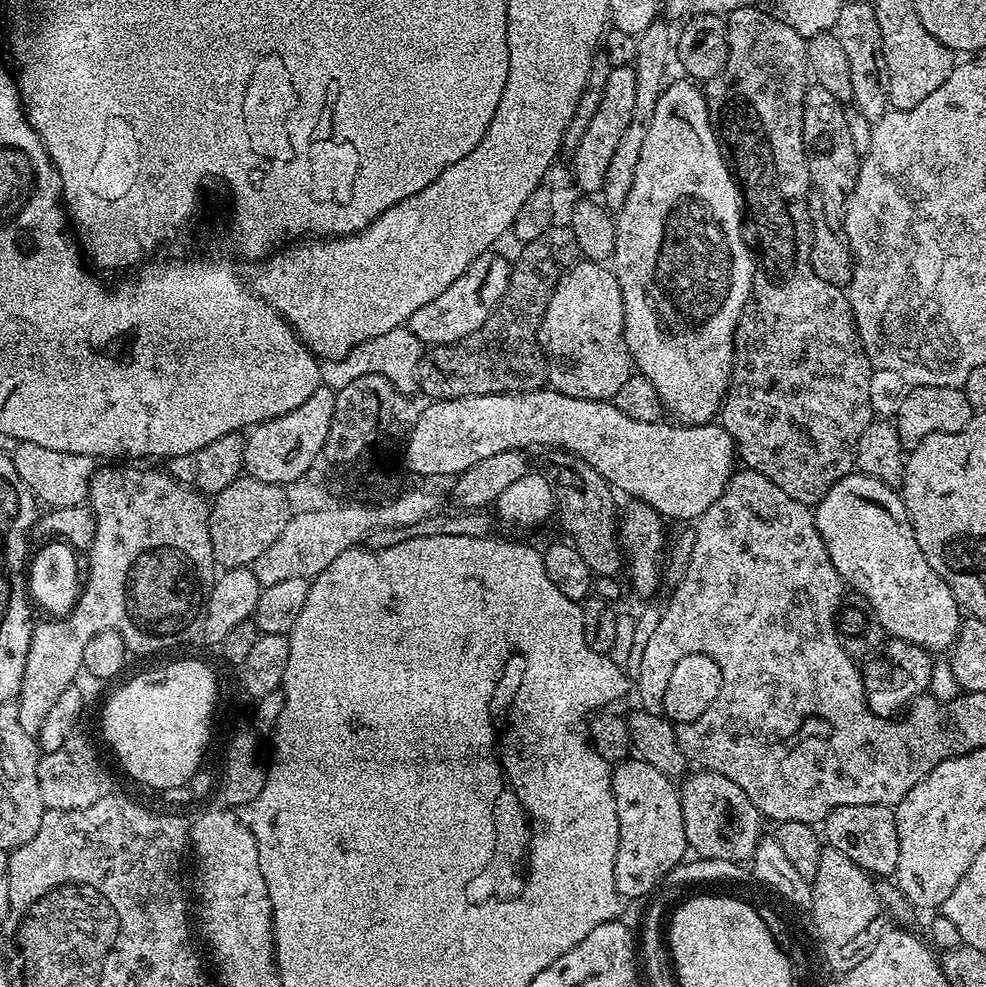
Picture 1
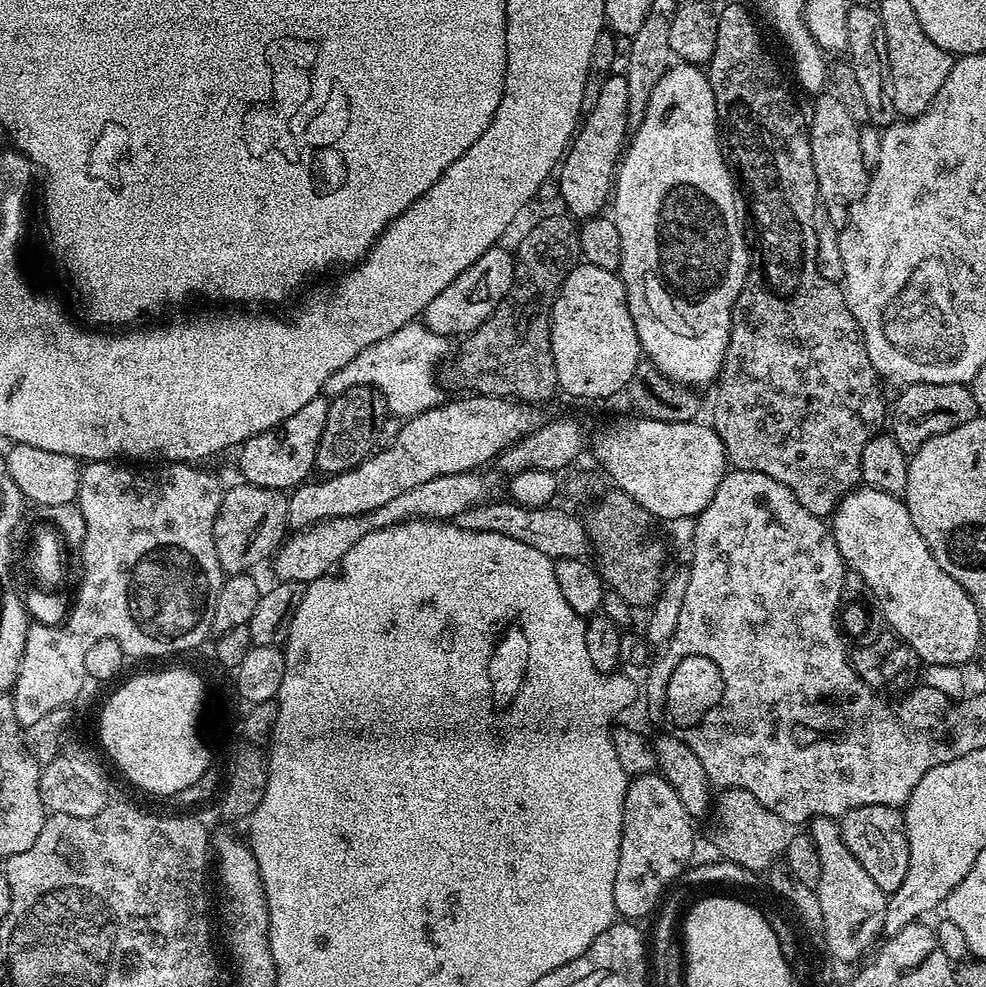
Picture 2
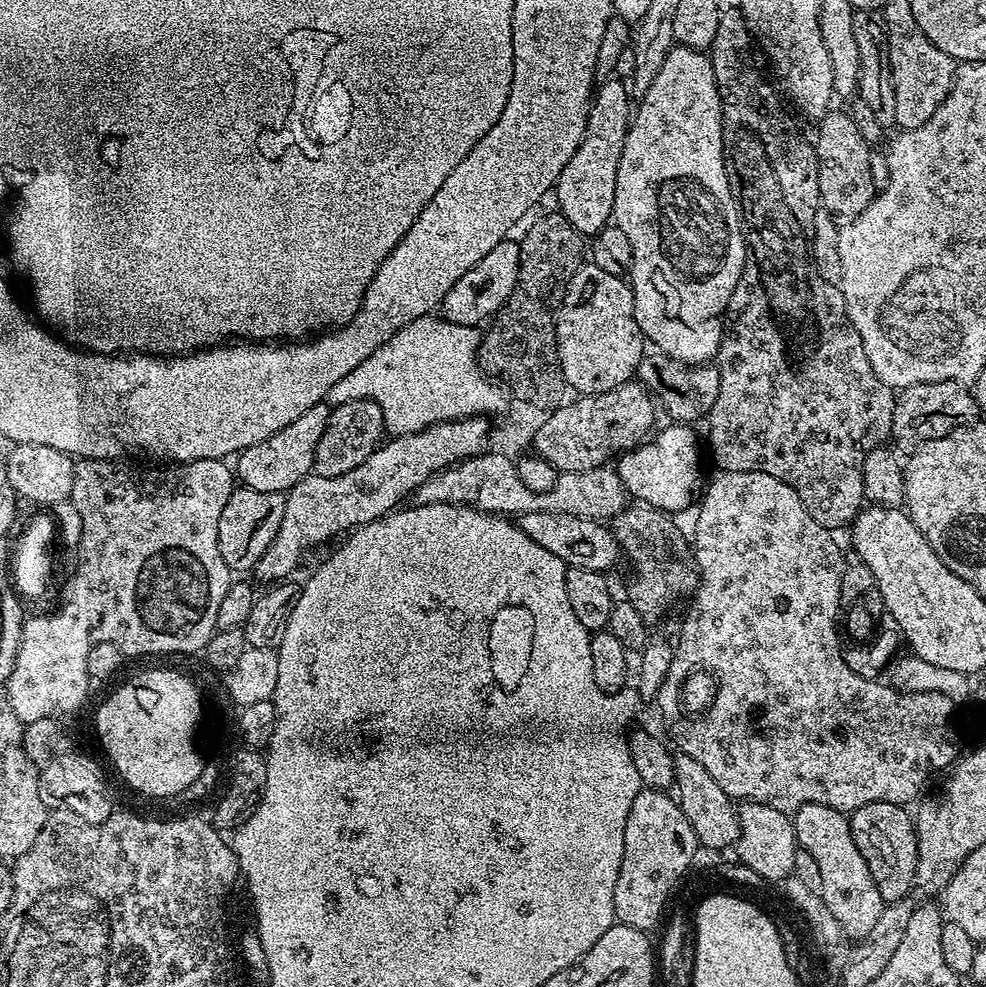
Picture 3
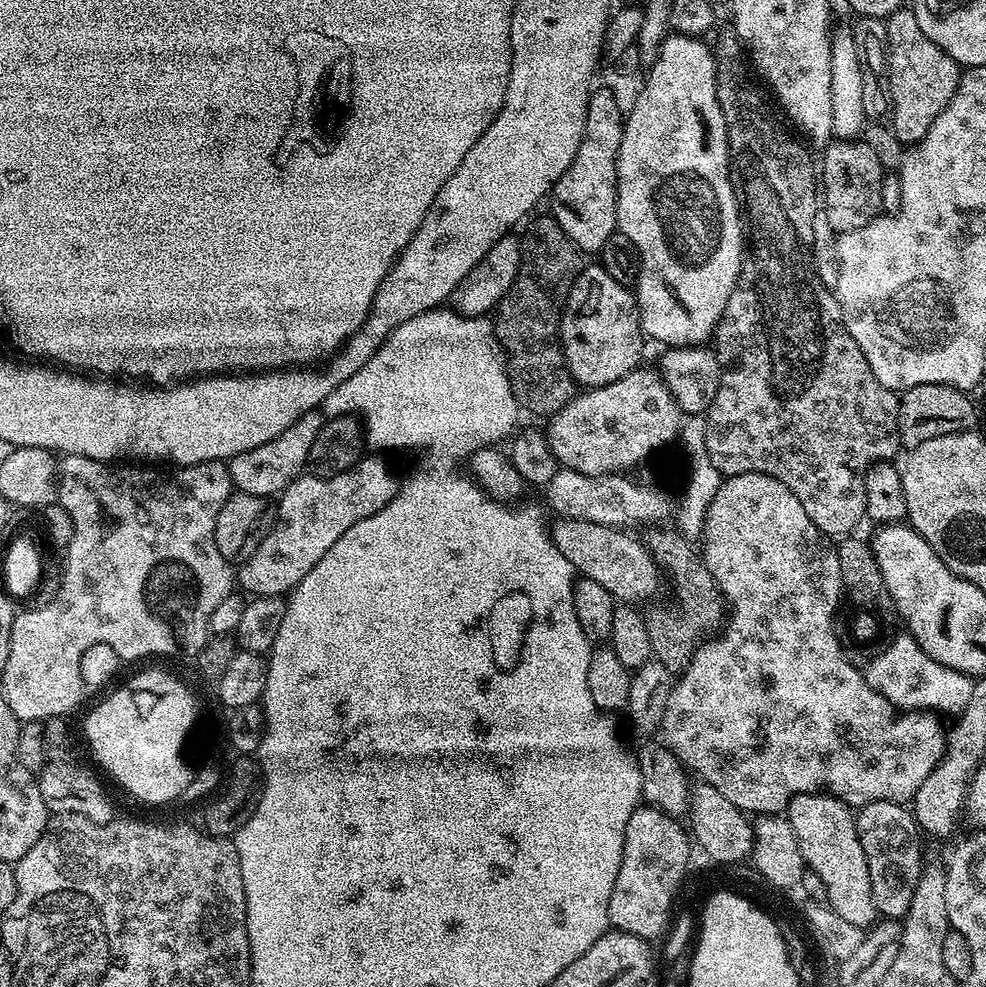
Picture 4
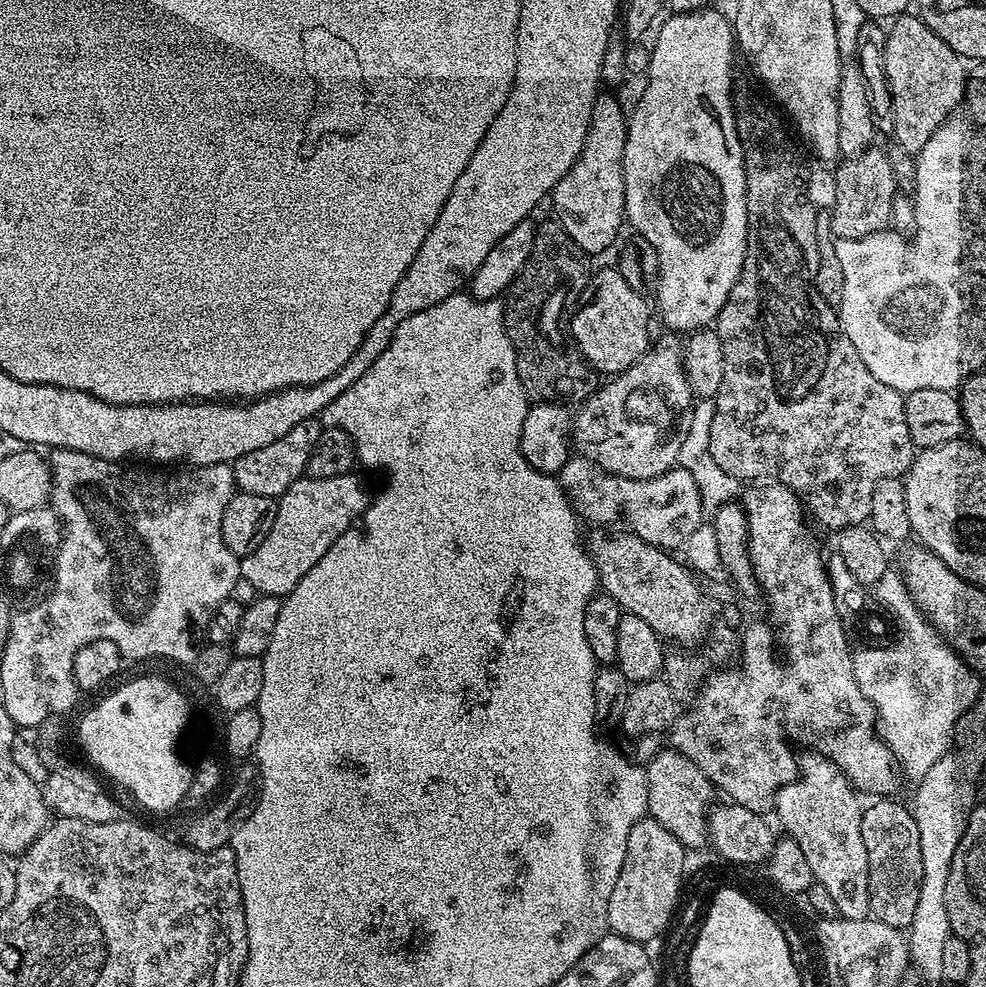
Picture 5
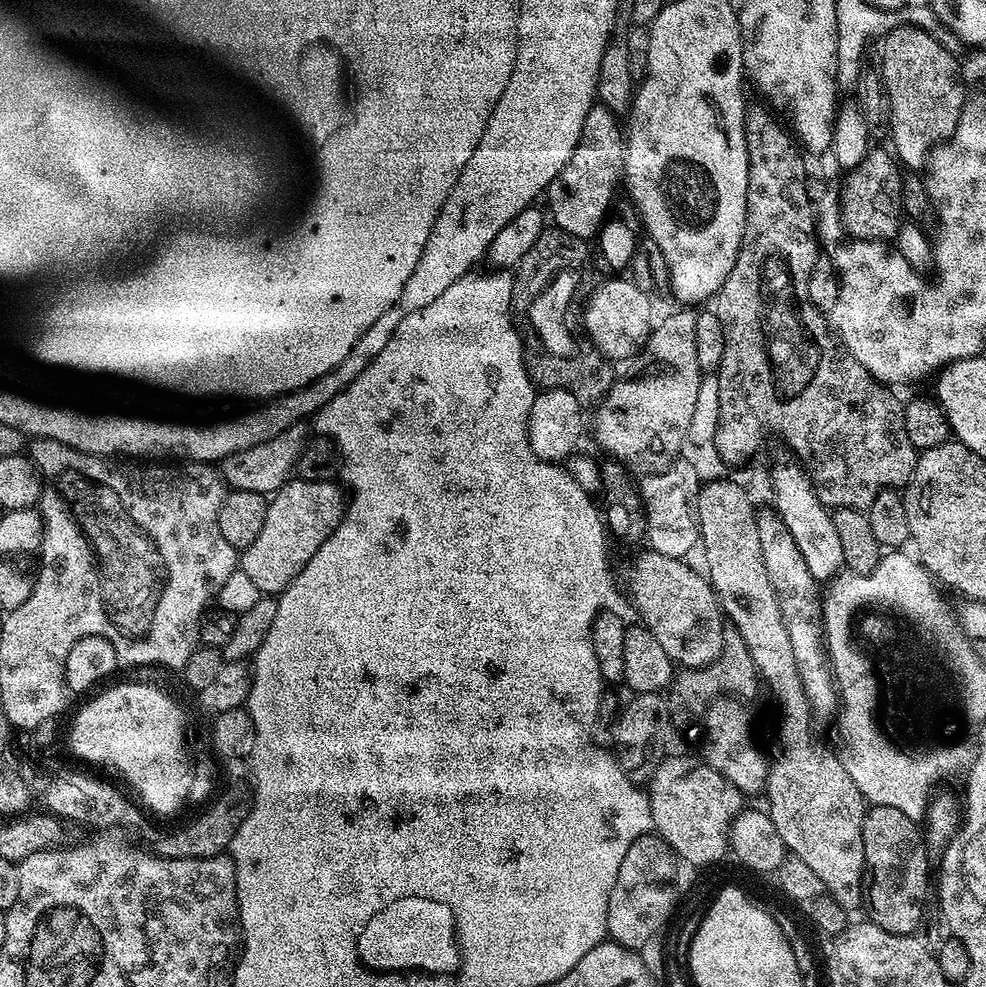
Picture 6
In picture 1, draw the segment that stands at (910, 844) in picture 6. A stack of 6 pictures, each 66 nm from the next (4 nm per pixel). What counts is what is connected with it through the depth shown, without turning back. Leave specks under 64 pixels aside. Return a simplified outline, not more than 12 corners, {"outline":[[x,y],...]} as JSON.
{"outline":[[889,805],[838,806],[827,847],[876,878],[898,866]]}

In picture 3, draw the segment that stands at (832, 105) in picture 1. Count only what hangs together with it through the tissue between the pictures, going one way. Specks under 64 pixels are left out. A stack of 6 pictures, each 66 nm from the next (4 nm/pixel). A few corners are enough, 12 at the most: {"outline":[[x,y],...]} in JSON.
{"outline":[[829,111],[814,147],[820,202],[849,222],[878,191],[873,149],[847,111]]}

